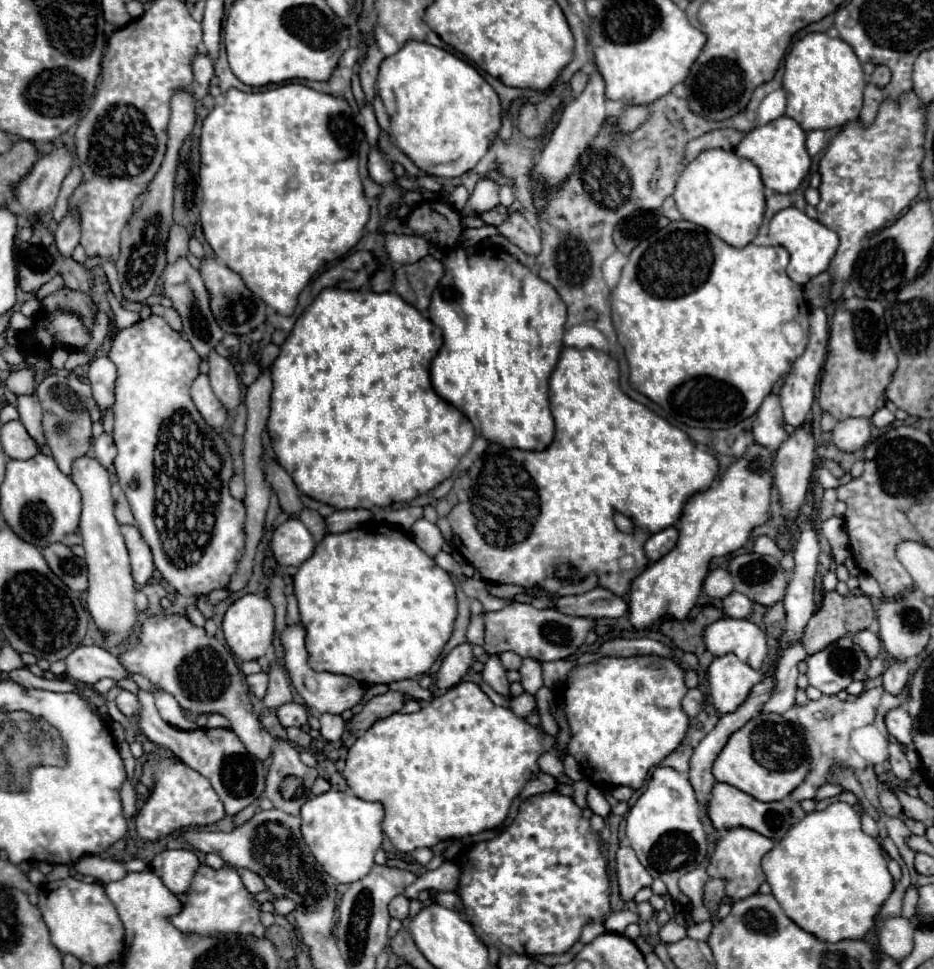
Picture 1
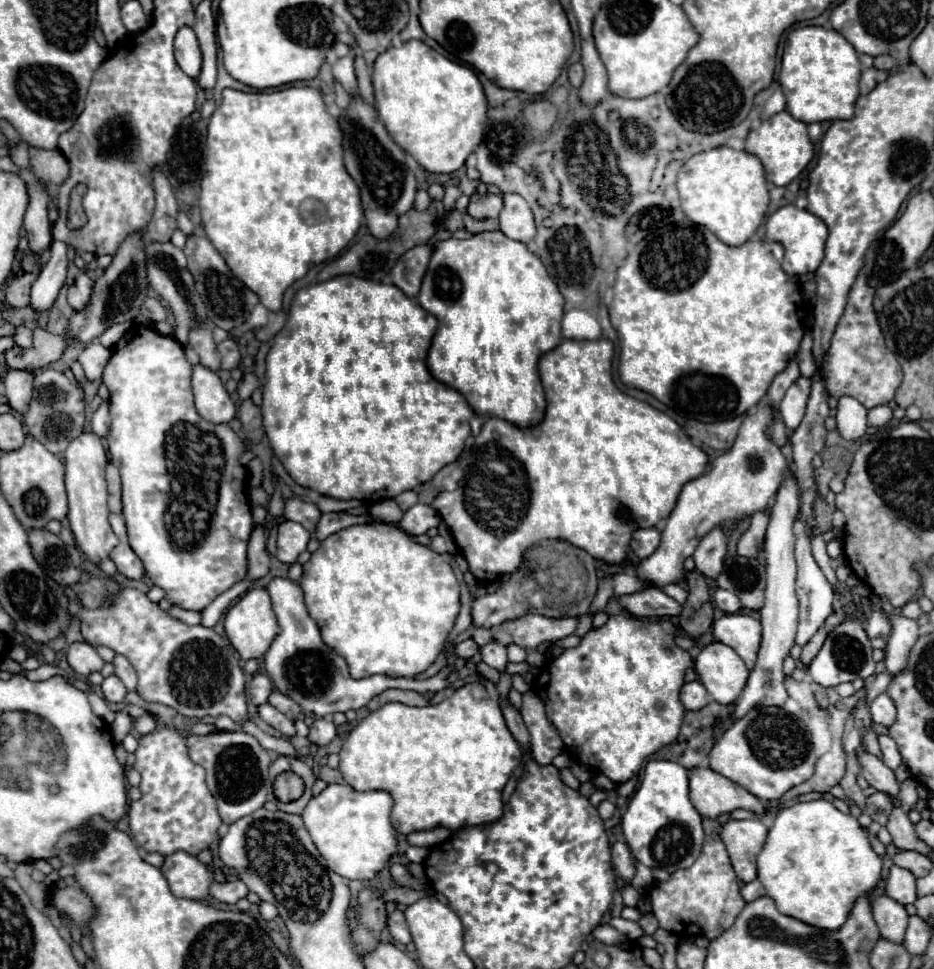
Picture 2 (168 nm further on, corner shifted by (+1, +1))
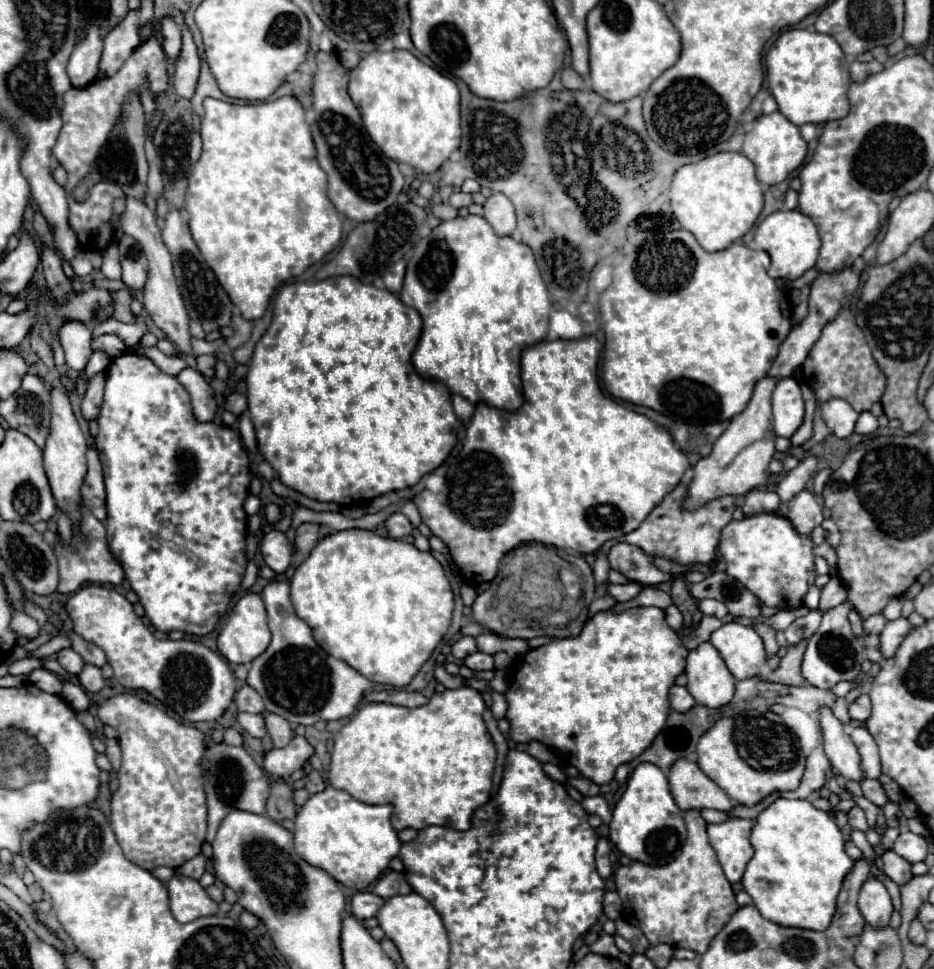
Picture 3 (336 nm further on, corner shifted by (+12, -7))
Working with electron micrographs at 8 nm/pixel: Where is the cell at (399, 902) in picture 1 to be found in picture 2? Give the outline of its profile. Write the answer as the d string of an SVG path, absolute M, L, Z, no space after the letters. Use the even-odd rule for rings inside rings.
M394 910L394 914L388 918L388 930L396 942L400 942L400 944L410 942L410 930L406 926L406 918L404 918L402 910Z

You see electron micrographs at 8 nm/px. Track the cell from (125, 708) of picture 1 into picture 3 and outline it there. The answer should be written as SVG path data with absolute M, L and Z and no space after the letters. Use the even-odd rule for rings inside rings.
M85 666L85 670L77 676L79 678L79 684L89 692L89 694L99 694L105 686L105 680L101 676L101 668L97 666Z

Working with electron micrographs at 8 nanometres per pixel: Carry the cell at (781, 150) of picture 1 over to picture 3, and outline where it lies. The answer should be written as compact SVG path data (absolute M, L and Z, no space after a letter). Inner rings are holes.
M773 112L767 116L759 116L753 122L753 128L745 134L741 152L755 164L757 180L767 186L775 186L803 164L807 156L807 142L801 138L799 128L793 122L789 122L781 112Z

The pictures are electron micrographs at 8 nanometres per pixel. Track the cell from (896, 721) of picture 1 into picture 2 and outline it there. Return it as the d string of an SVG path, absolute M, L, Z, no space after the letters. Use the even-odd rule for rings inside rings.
M880 694L880 696L876 696L872 700L870 716L872 716L872 720L876 724L884 724L884 726L890 726L896 720L896 706L888 698L888 694Z

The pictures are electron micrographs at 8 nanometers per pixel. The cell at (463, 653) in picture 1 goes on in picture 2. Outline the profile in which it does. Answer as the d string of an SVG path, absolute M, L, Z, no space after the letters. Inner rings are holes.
M468 638L468 640L464 640L464 642L460 642L458 646L456 646L456 654L460 656L460 658L464 658L464 660L468 660L470 656L474 656L478 652L478 644L472 640L472 638Z

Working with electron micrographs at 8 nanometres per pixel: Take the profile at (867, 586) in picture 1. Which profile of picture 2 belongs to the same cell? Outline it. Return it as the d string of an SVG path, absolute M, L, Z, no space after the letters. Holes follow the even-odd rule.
M882 600L882 608L884 612L888 612L890 620L892 620L892 632L888 638L888 646L886 646L886 672L888 674L898 674L900 670L904 670L906 662L908 662L908 654L918 638L918 622L912 618L906 618L902 614L896 614L894 608Z

